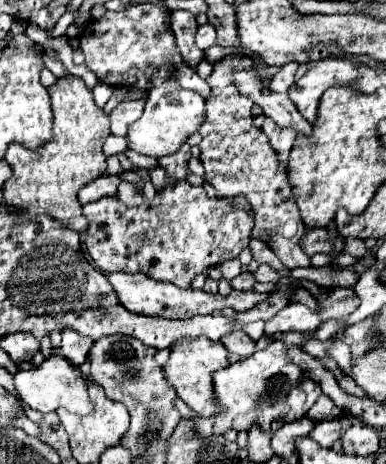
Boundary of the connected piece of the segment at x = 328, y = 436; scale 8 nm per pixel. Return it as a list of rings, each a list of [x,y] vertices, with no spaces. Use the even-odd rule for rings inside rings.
[[[334,418],[328,422],[316,424],[314,430],[310,432],[310,438],[314,438],[320,446],[330,448],[340,438],[340,432],[342,432],[342,418]]]

